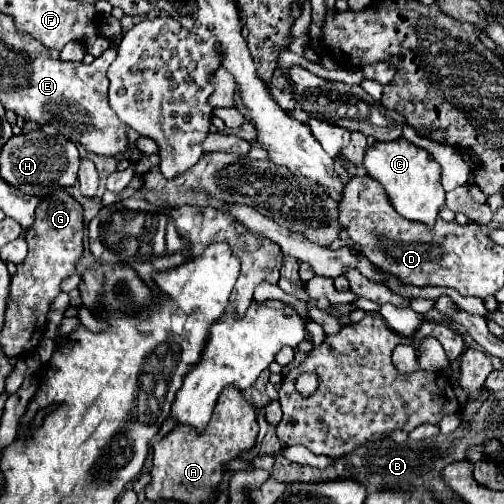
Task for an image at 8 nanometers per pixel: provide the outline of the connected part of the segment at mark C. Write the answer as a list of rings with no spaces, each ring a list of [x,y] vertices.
[[[400,137],[396,141],[386,141],[386,143],[378,143],[376,147],[368,147],[366,155],[364,155],[364,167],[366,167],[368,175],[384,187],[384,193],[390,199],[392,207],[404,219],[418,221],[428,227],[432,227],[436,223],[436,219],[440,217],[440,209],[446,205],[446,191],[442,189],[442,183],[440,183],[440,165],[432,159],[432,155],[428,151],[424,151],[424,149],[416,147],[414,143],[406,141],[404,137]]]

